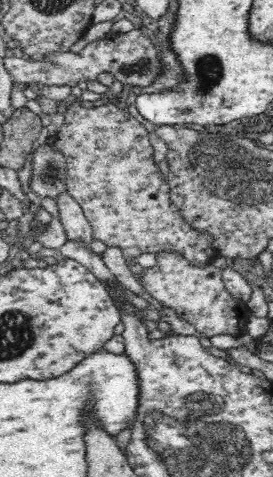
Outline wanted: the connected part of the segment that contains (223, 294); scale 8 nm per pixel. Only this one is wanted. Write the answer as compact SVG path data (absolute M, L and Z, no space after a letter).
M174 250L155 253L156 264L143 268L140 273L131 272L131 277L141 283L141 289L148 292L165 308L175 310L177 316L190 322L205 336L205 342L217 334L239 336L246 330L246 321L251 312L242 301L235 298L224 285L221 269L212 265L191 264L182 254Z

